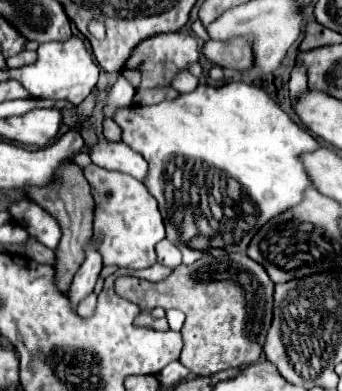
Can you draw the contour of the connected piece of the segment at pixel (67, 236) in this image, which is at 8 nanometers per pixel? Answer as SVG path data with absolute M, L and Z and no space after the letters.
M72 165L64 169L64 179L56 181L52 187L44 187L44 189L26 189L30 199L34 203L38 203L40 207L44 207L52 217L58 219L60 227L62 227L62 239L60 245L56 249L56 271L58 271L58 287L60 291L66 289L68 285L68 247L82 247L88 237L92 235L92 195L90 195L90 185L88 181L84 181L84 175L80 171L80 167Z

